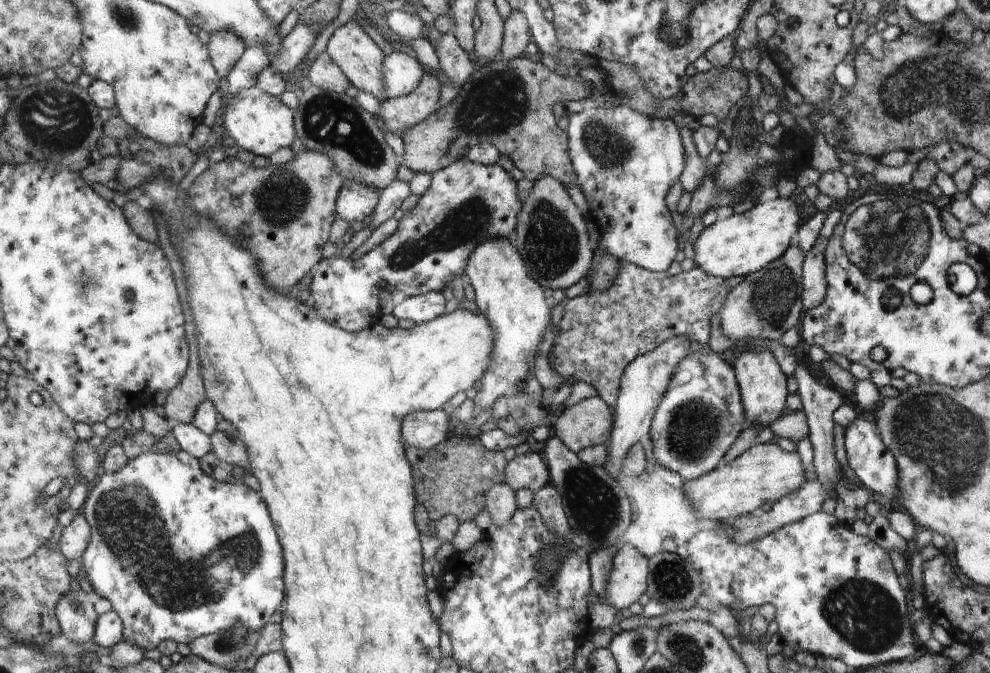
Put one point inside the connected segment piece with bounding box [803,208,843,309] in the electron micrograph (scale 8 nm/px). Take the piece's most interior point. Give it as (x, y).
(815, 290)

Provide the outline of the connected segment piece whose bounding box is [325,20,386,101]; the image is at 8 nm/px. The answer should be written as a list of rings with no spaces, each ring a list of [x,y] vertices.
[[[353,20],[344,26],[340,26],[340,28],[336,28],[326,46],[328,47],[325,51],[327,56],[346,76],[351,85],[355,86],[358,91],[375,95],[381,101],[386,99],[382,72],[384,54],[380,52],[380,48],[370,40],[370,36],[358,26],[356,21]]]

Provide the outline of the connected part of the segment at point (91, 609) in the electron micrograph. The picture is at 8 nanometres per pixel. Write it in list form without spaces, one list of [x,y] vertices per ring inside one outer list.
[[[72,590],[64,596],[58,606],[58,617],[63,634],[70,641],[82,645],[95,641],[100,614],[84,590]]]

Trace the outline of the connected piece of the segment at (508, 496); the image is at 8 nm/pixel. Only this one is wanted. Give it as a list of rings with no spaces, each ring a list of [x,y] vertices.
[[[500,483],[493,487],[487,494],[487,512],[489,513],[492,528],[500,529],[517,512],[515,494],[505,483]]]

